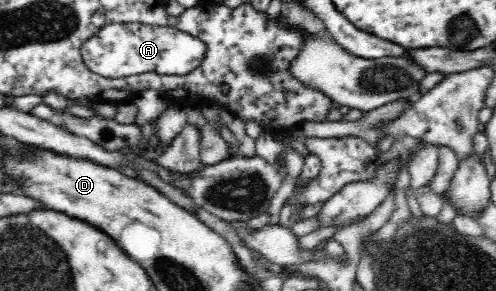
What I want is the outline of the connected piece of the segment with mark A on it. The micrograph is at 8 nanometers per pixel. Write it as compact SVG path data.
M120 23L105 25L81 47L83 62L92 73L110 79L156 72L167 75L186 75L199 66L206 55L205 43L194 35L168 26Z

